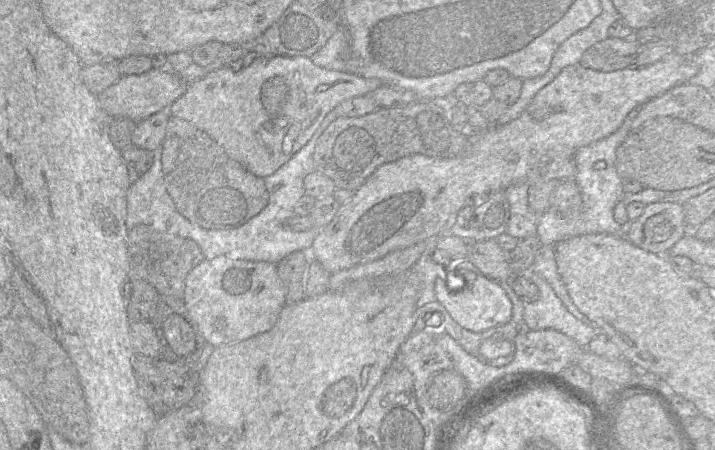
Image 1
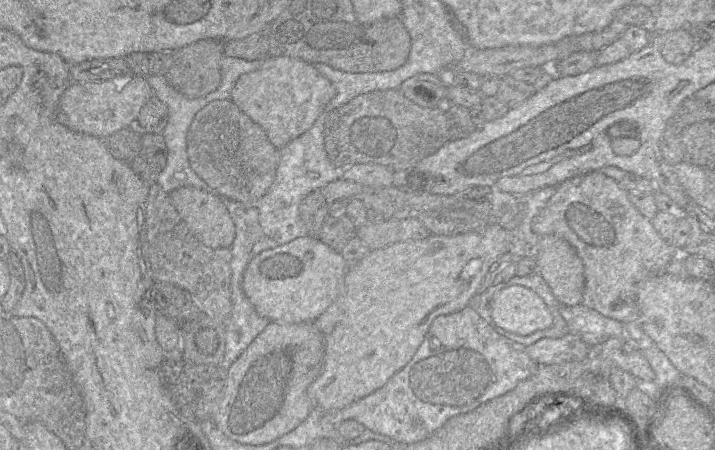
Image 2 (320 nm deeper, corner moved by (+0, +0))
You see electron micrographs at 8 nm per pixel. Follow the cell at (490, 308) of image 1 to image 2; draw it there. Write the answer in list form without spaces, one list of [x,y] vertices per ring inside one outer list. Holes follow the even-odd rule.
[[[511,286],[493,296],[491,321],[497,328],[527,336],[551,327],[553,316],[534,291],[523,286]]]

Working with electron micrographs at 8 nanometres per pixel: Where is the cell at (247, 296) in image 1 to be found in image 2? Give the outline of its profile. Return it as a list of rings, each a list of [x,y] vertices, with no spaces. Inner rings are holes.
[[[304,236],[256,255],[244,271],[242,289],[256,312],[270,321],[284,324],[313,322],[342,293],[348,268],[340,252],[332,250],[318,237]]]

